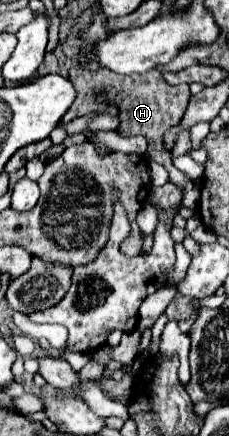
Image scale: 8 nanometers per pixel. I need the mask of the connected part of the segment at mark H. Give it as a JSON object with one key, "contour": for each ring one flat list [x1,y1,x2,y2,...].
{"contour":[[78,66,76,70,70,68,70,82,74,84,76,100,70,106,70,110,66,112,66,116,62,118,64,122,70,122,78,116,106,112,108,106,116,106,118,108,118,118,120,118,120,126,118,126,116,132,122,134,122,136,142,134,148,140,150,160,162,164,169,172,170,181,184,188,182,205,191,209,198,206,200,190,194,186,193,182,184,173,174,167,172,154,164,146,164,134,172,126,176,126,182,120,184,112,186,112,186,104,190,100,190,90,188,90,186,84,180,84,180,86,166,84,160,70,146,72,146,76,122,76,122,74,116,74,108,68,88,70,88,68,82,68,82,66]]}

